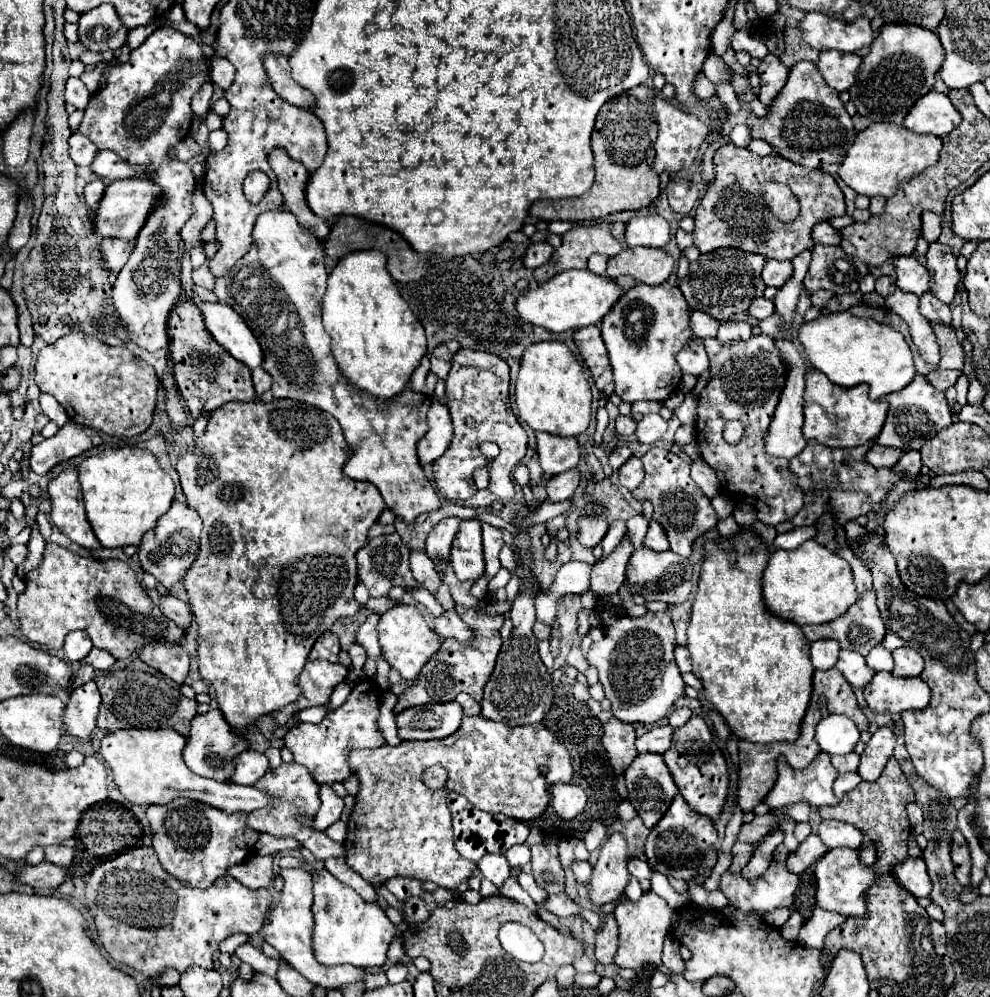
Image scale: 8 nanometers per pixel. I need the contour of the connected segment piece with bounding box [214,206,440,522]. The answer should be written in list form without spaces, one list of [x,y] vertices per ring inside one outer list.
[[[280,206],[276,210],[266,210],[256,218],[254,224],[254,242],[250,250],[228,270],[228,274],[216,278],[214,294],[218,296],[218,302],[224,302],[232,306],[244,322],[250,326],[254,336],[264,348],[264,364],[262,368],[272,374],[272,392],[274,398],[292,398],[298,402],[312,404],[328,414],[332,414],[344,432],[344,438],[352,450],[352,458],[344,464],[344,472],[350,478],[372,482],[388,508],[396,512],[406,522],[414,522],[416,516],[424,512],[432,512],[434,508],[440,508],[440,498],[426,478],[426,472],[420,466],[416,444],[418,440],[428,432],[424,410],[430,408],[430,398],[412,390],[404,390],[398,398],[392,402],[380,402],[378,398],[370,398],[368,394],[356,390],[348,382],[340,378],[340,372],[336,368],[336,360],[330,350],[330,338],[328,332],[322,326],[322,296],[326,292],[326,266],[322,256],[322,244],[316,236],[312,236],[306,228],[302,228],[294,214]]]

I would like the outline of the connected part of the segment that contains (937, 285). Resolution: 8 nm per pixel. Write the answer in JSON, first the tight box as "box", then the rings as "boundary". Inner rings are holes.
{"box":[926,242,960,304],"boundary":[[[940,242],[930,244],[926,264],[930,272],[930,292],[944,304],[950,304],[956,296],[956,286],[960,282],[956,256],[952,254],[950,246],[944,246]]]}

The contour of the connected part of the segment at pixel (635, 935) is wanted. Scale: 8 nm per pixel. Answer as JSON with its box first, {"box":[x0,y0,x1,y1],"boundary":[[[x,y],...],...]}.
{"box":[614,892,672,970],"boundary":[[[644,892],[638,902],[626,900],[624,904],[618,904],[614,910],[614,916],[620,926],[620,946],[614,956],[614,964],[620,968],[632,968],[640,970],[648,962],[660,964],[662,956],[662,942],[670,932],[672,922],[672,908],[666,904],[664,898],[660,898],[654,892]]]}

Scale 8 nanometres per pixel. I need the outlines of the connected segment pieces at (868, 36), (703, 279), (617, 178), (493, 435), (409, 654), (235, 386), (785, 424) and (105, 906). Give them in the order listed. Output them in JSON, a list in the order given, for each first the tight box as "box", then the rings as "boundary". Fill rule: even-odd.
[{"box":[798,12,874,52],"boundary":[[[806,12],[798,24],[804,42],[822,52],[822,50],[840,50],[856,52],[862,46],[874,42],[874,32],[870,20],[860,16],[854,22],[844,22],[822,12]]]},{"box":[678,248,766,320],"boundary":[[[720,248],[708,254],[700,254],[696,262],[690,264],[688,276],[680,278],[678,288],[682,290],[688,306],[692,310],[706,312],[716,320],[728,320],[736,312],[748,310],[754,298],[760,298],[766,290],[762,280],[762,268],[766,258],[760,254],[748,254],[744,250],[734,248]]]},{"box":[530,86,660,222],"boundary":[[[636,86],[608,100],[596,118],[592,134],[592,150],[598,172],[594,186],[578,198],[534,202],[530,214],[546,222],[552,220],[582,222],[590,218],[606,218],[610,214],[624,210],[640,210],[654,204],[656,198],[660,196],[660,178],[652,170],[652,160],[656,156],[654,142],[658,132],[654,116],[654,94],[656,92],[652,88]]]},{"box":[432,350,528,502],"boundary":[[[458,350],[454,354],[452,368],[446,378],[446,404],[450,408],[454,422],[454,438],[448,450],[436,462],[432,462],[434,482],[444,498],[466,500],[474,496],[476,484],[472,474],[476,468],[486,466],[490,474],[490,492],[494,492],[500,500],[506,502],[512,500],[514,482],[510,476],[526,454],[528,436],[510,408],[508,382],[510,382],[510,368],[496,354],[484,354],[476,350]],[[468,418],[474,420],[472,426],[466,422]],[[482,442],[496,442],[500,446],[500,456],[488,462],[480,454]]]},{"box":[378,604,440,680],"boundary":[[[398,604],[390,610],[386,610],[382,616],[380,616],[380,622],[378,622],[378,640],[380,640],[380,646],[382,646],[382,656],[384,660],[400,672],[400,676],[404,680],[414,680],[422,666],[430,660],[432,654],[436,654],[438,646],[440,646],[440,636],[434,634],[426,620],[422,618],[422,614],[418,612],[416,606],[412,604]]]},{"box":[168,296,256,418],"boundary":[[[182,296],[180,306],[172,310],[172,316],[168,320],[168,358],[172,358],[172,374],[178,384],[178,390],[190,408],[190,414],[194,418],[200,416],[200,410],[206,408],[212,412],[214,408],[220,408],[226,402],[252,402],[256,400],[256,390],[252,386],[252,374],[250,368],[232,358],[216,340],[212,334],[208,334],[208,328],[204,326],[204,318],[200,314],[200,308],[192,302],[192,298]]]},{"box":[764,340,806,460],"boundary":[[[776,340],[776,346],[780,348],[780,356],[784,358],[784,362],[788,364],[788,380],[786,380],[786,388],[782,390],[776,414],[772,418],[772,424],[764,436],[764,444],[766,444],[766,452],[778,458],[786,458],[792,460],[796,454],[800,454],[800,450],[804,450],[806,446],[806,438],[802,436],[802,424],[804,424],[804,416],[802,416],[802,394],[804,394],[804,376],[806,376],[806,362],[802,360],[798,348],[790,342],[790,340]]]},{"box":[86,846,272,980],"boundary":[[[152,846],[130,848],[120,856],[96,866],[86,884],[86,908],[96,922],[98,936],[106,952],[116,964],[130,966],[152,980],[164,968],[176,968],[178,972],[184,972],[188,966],[214,970],[212,954],[218,950],[220,942],[236,932],[244,932],[248,936],[256,934],[264,926],[270,902],[272,896],[266,888],[250,890],[232,876],[218,878],[216,884],[206,890],[184,886],[162,868]]]}]

